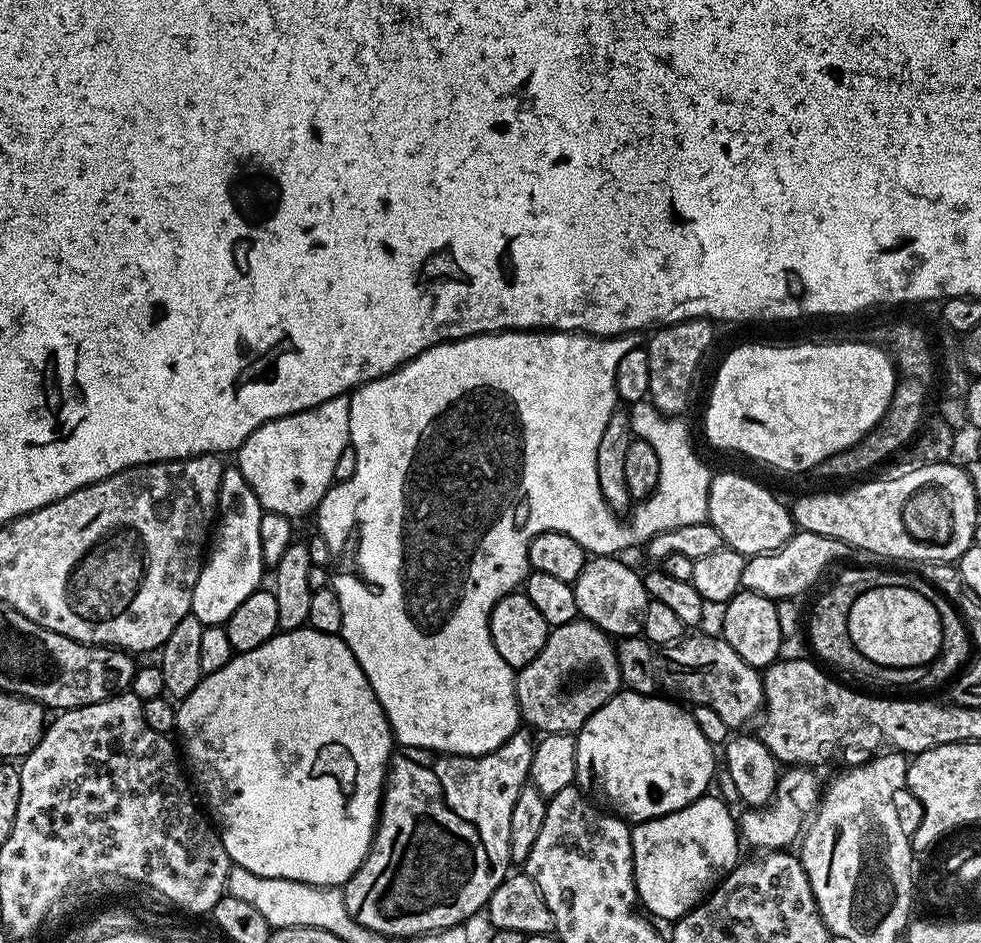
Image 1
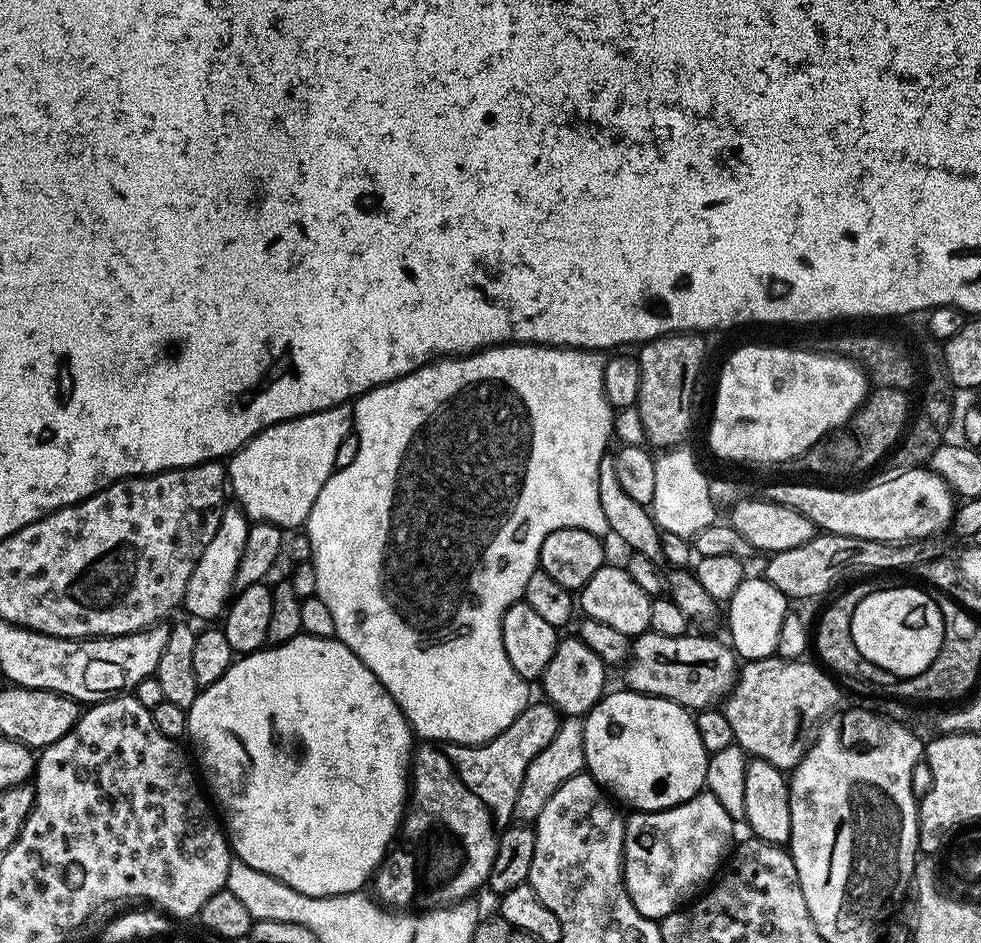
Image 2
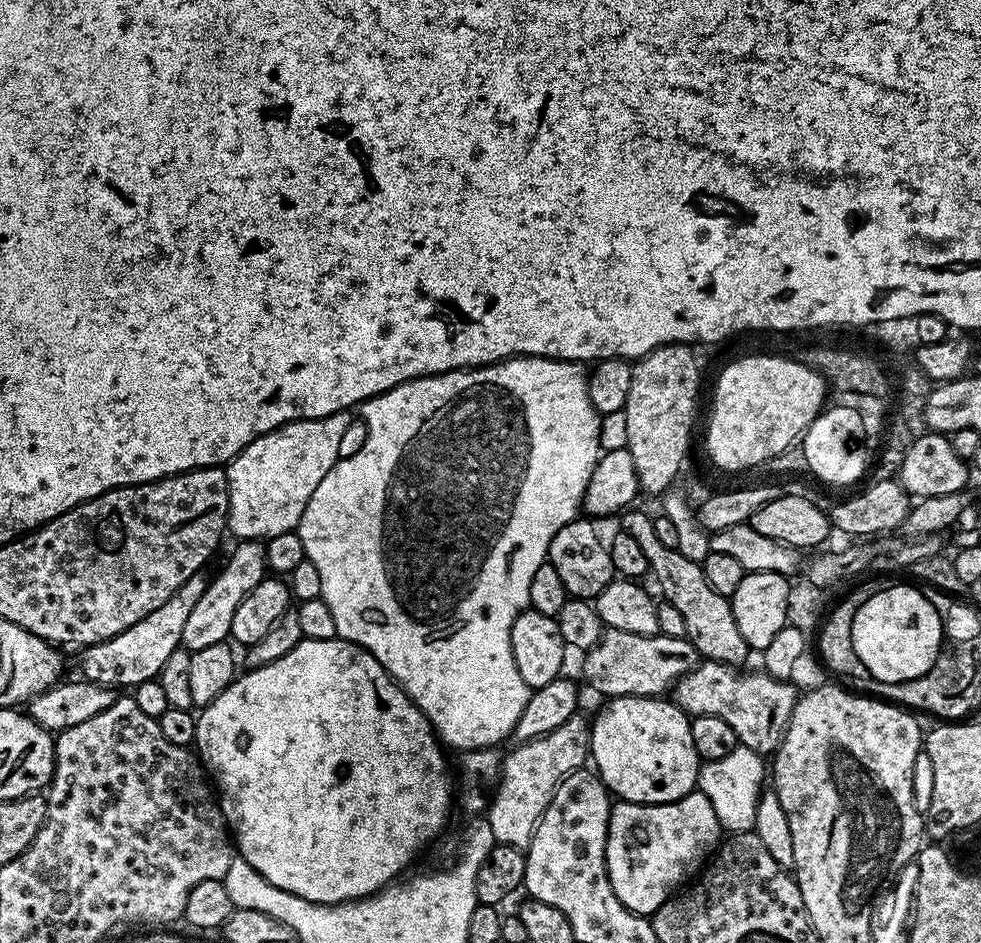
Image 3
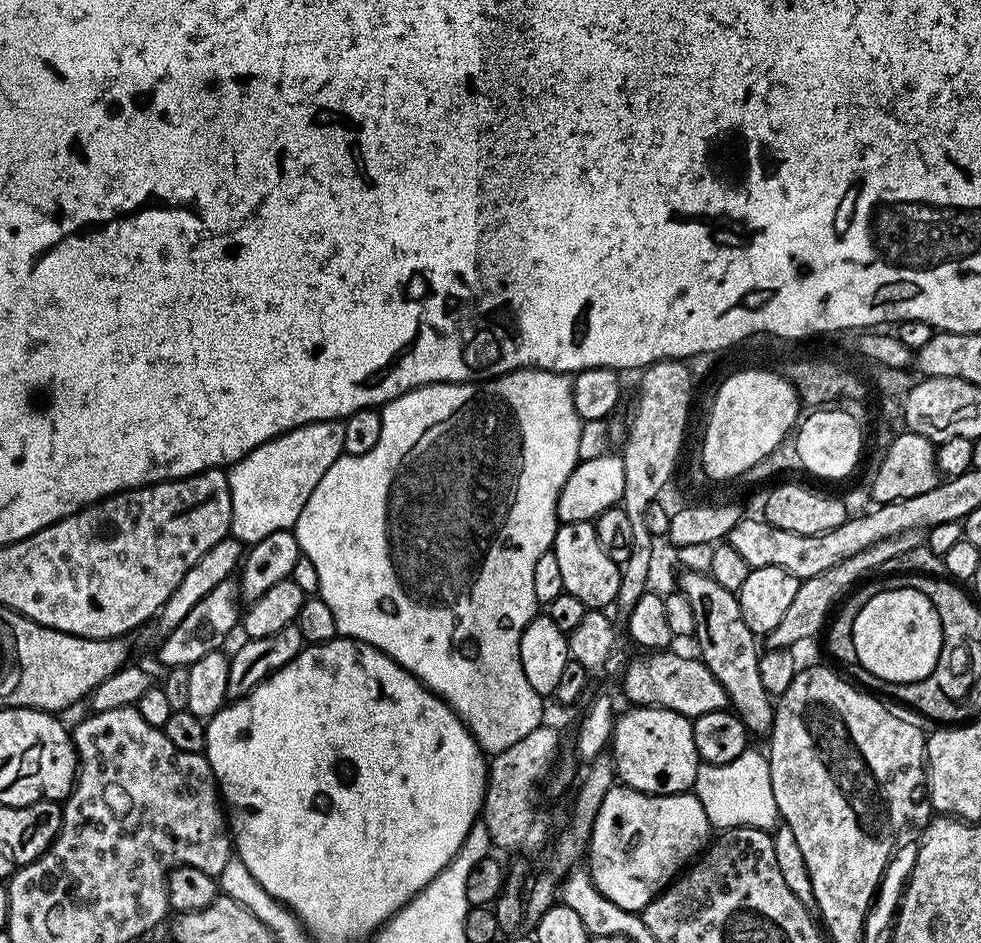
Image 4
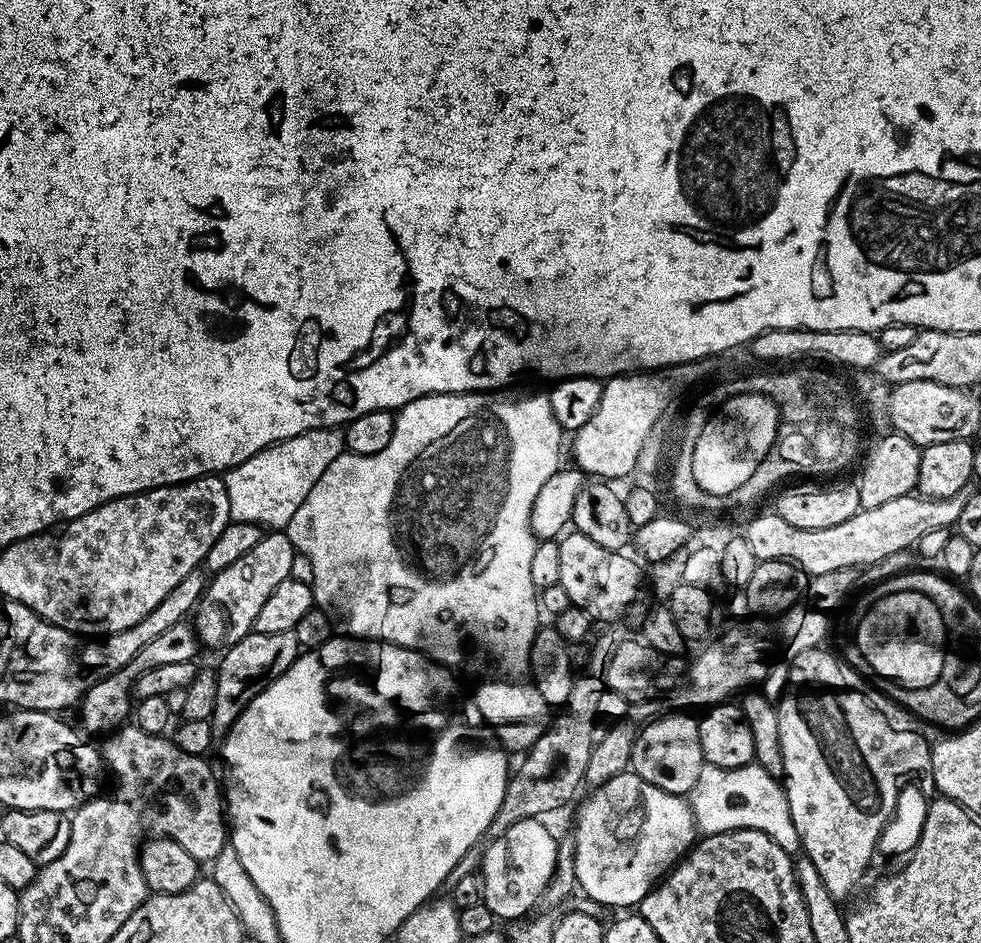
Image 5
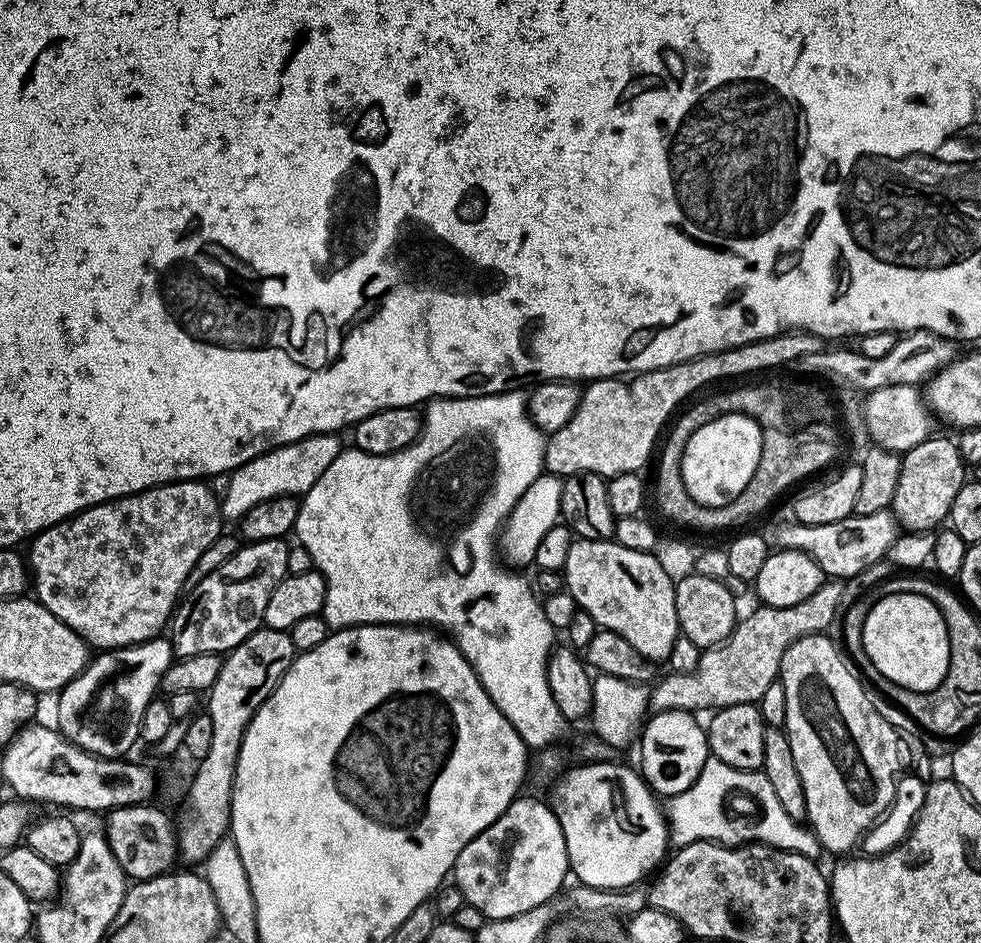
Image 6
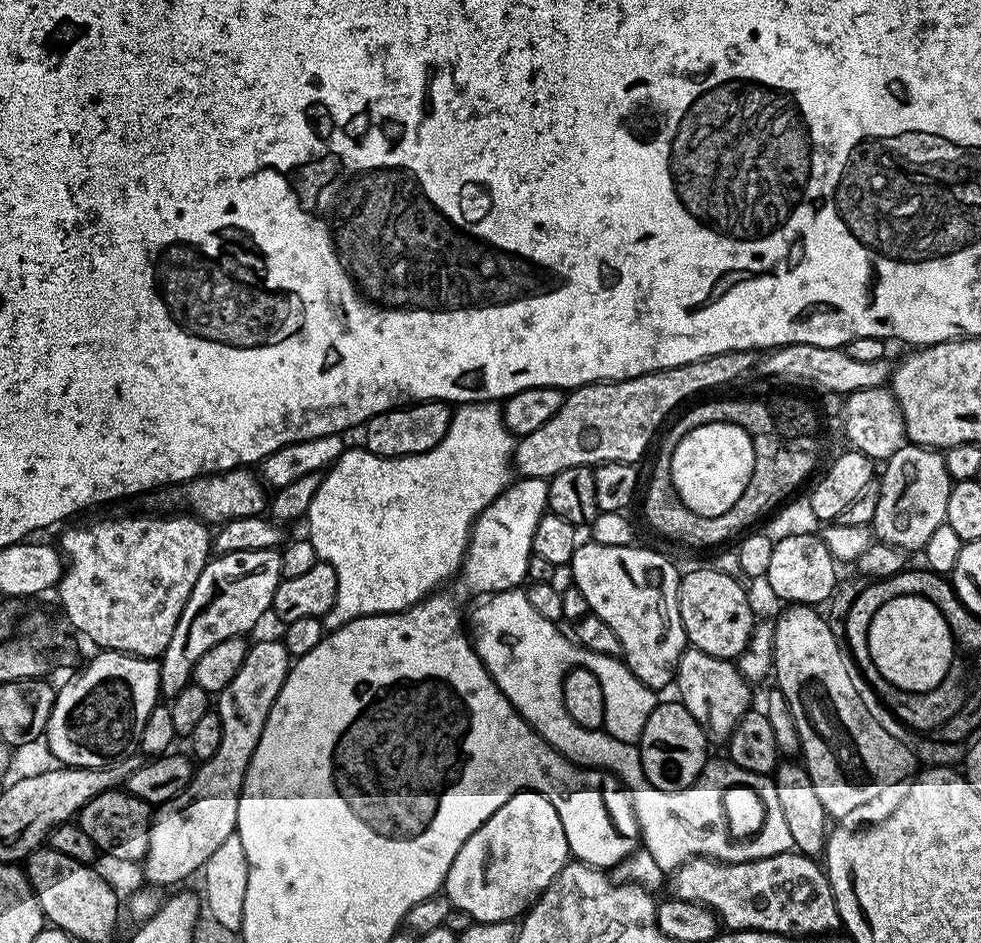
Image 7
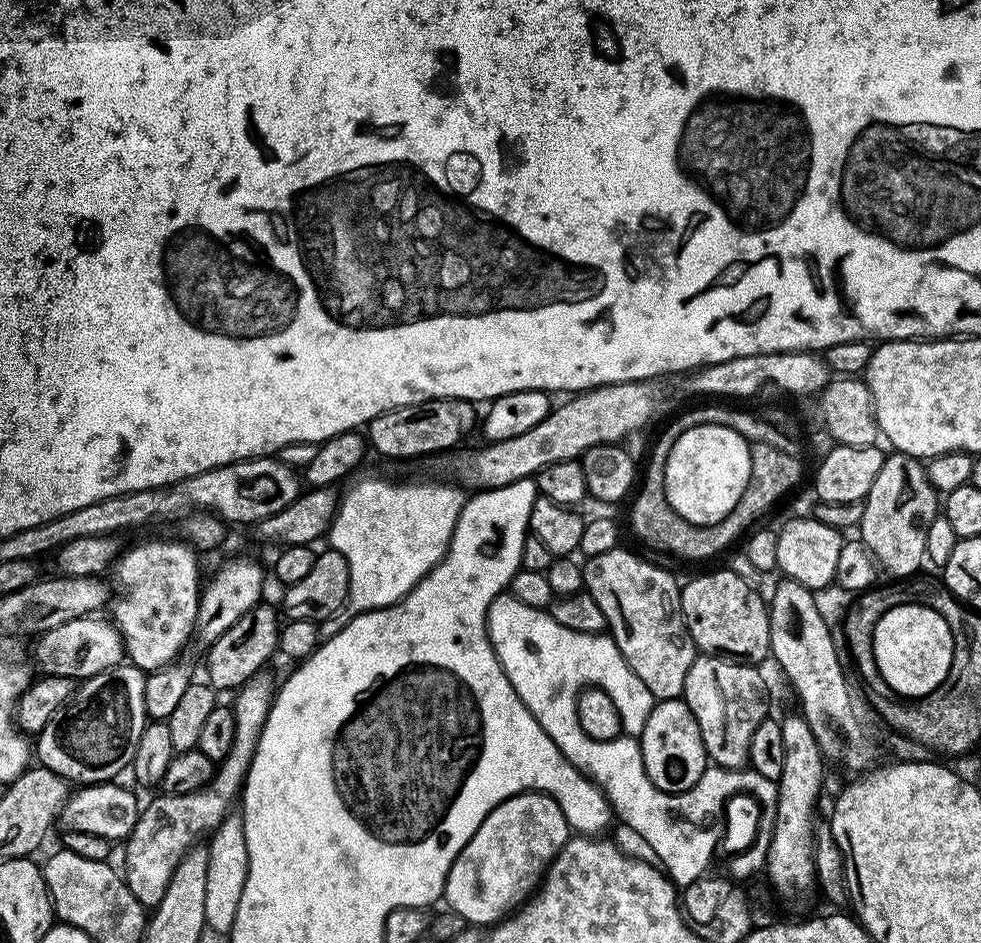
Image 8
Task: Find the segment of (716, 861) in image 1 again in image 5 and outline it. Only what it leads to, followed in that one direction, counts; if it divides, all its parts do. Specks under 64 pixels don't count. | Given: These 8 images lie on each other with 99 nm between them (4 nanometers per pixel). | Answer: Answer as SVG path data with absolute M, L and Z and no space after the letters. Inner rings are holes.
M631 770L610 778L605 784L595 785L589 792L592 793L581 802L576 812L576 883L587 899L605 909L631 909L628 907L639 905L657 881L679 864L688 855L688 849L696 843L698 829L696 819L692 817L692 805L684 796L662 790Z

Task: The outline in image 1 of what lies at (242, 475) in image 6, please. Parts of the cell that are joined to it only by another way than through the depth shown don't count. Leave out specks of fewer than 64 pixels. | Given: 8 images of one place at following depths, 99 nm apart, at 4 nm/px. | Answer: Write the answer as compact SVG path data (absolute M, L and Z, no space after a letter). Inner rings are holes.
M335 396L310 410L267 420L251 432L235 453L234 464L242 470L250 490L266 512L289 518L304 516L319 505L334 483L334 466L342 450L350 447L350 399Z

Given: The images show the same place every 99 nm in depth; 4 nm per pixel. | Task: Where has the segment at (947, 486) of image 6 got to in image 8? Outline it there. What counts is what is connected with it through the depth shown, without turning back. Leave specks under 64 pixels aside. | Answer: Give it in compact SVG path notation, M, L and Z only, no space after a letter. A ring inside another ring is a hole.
M893 451L891 454L885 455L882 470L878 470L878 478L874 478L874 486L870 486L868 495L864 500L864 513L862 514L862 522L858 529L859 539L863 540L864 547L872 553L872 559L876 561L881 569L884 568L889 572L892 578L911 578L921 571L920 567L926 564L926 533L930 531L930 522L934 522L934 518L938 515L938 493L936 488L928 480L927 467L914 456L907 456L901 452Z

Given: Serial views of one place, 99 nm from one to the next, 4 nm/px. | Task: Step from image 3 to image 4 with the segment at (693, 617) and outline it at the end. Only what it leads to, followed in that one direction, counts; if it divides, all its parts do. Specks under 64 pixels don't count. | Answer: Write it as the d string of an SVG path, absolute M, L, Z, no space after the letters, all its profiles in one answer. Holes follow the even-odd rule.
M684 570L681 573L678 591L694 609L694 643L700 647L699 659L712 671L714 678L718 678L728 695L731 711L748 727L749 733L753 737L767 737L771 733L776 710L773 697L768 695L766 686L762 686L762 678L758 674L761 649L756 648L758 638L750 626L746 626L746 618L742 618L739 595L718 586L707 572Z

